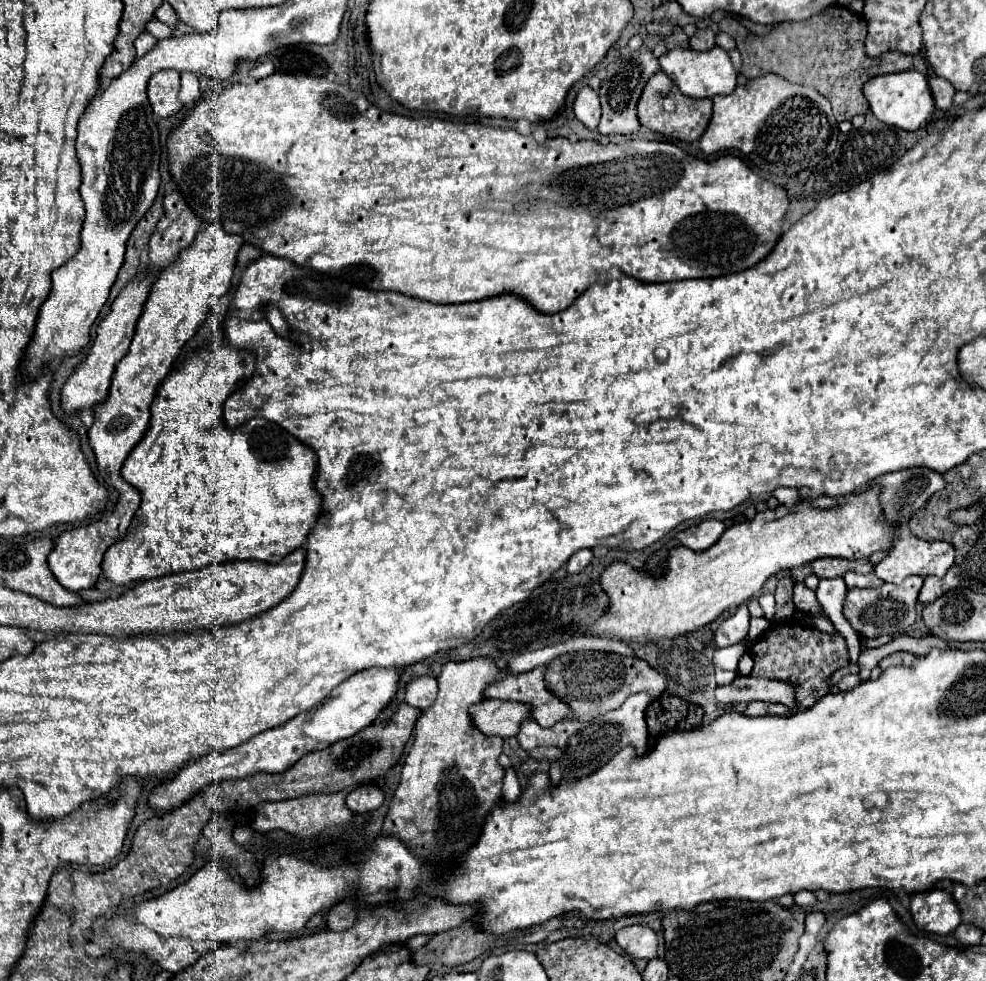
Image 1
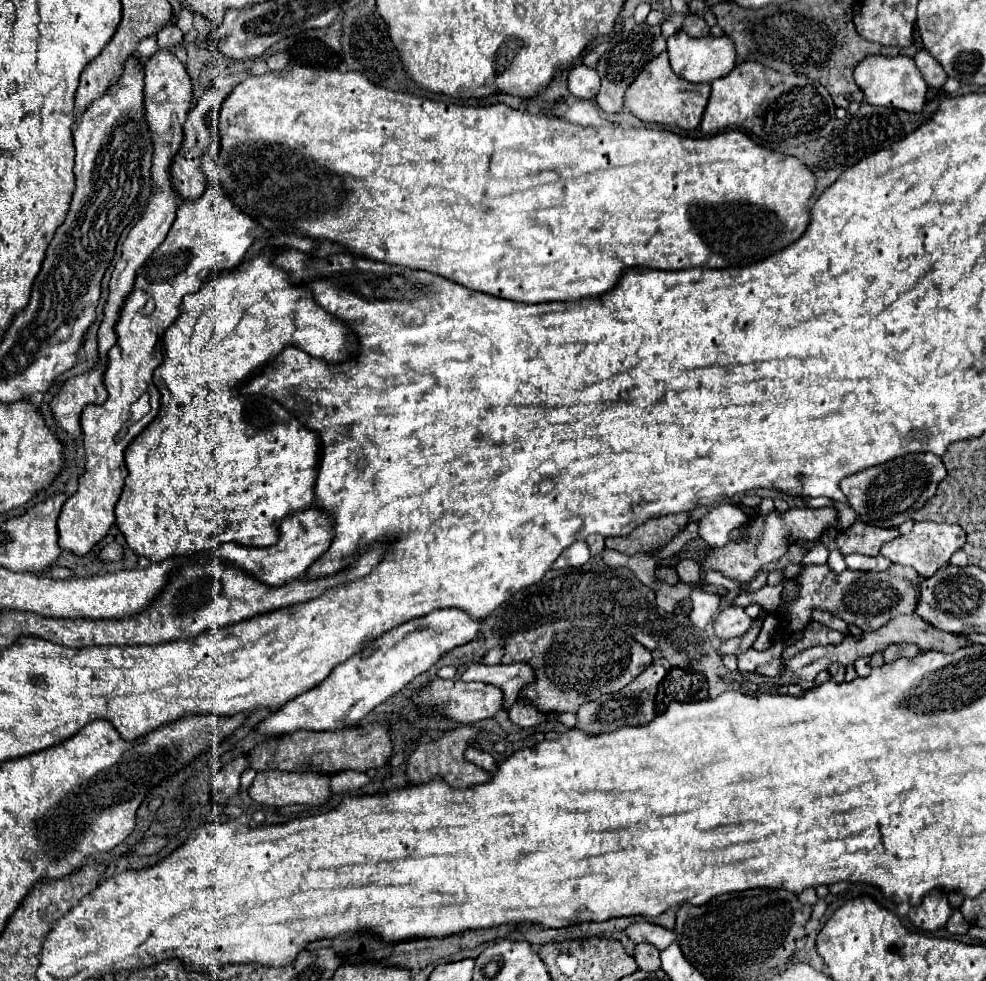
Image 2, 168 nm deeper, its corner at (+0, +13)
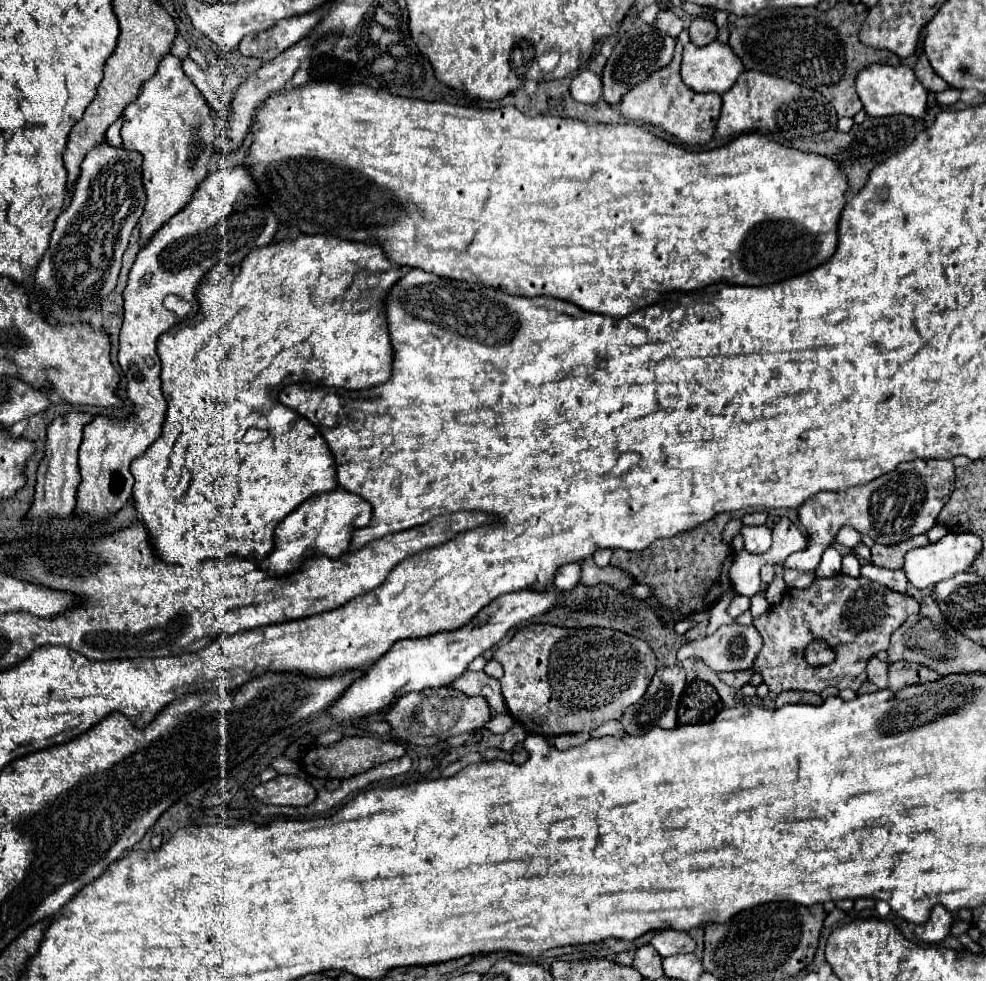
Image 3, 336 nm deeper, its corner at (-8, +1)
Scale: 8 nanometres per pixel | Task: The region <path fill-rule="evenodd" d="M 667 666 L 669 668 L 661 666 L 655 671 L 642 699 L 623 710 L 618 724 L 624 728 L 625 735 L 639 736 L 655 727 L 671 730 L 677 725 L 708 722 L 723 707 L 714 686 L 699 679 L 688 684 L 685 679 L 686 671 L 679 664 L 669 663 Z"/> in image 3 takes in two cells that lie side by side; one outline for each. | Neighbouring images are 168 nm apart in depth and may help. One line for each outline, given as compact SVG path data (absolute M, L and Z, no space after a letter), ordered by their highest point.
M669 663L667 666L669 668L661 666L655 671L651 684L649 684L642 699L623 710L618 724L624 728L625 735L639 736L655 727L664 728L665 730L677 727L677 709L680 697L688 683L685 679L686 671L679 664L672 665Z
M699 679L686 685L677 709L678 725L704 723L723 707L714 686Z

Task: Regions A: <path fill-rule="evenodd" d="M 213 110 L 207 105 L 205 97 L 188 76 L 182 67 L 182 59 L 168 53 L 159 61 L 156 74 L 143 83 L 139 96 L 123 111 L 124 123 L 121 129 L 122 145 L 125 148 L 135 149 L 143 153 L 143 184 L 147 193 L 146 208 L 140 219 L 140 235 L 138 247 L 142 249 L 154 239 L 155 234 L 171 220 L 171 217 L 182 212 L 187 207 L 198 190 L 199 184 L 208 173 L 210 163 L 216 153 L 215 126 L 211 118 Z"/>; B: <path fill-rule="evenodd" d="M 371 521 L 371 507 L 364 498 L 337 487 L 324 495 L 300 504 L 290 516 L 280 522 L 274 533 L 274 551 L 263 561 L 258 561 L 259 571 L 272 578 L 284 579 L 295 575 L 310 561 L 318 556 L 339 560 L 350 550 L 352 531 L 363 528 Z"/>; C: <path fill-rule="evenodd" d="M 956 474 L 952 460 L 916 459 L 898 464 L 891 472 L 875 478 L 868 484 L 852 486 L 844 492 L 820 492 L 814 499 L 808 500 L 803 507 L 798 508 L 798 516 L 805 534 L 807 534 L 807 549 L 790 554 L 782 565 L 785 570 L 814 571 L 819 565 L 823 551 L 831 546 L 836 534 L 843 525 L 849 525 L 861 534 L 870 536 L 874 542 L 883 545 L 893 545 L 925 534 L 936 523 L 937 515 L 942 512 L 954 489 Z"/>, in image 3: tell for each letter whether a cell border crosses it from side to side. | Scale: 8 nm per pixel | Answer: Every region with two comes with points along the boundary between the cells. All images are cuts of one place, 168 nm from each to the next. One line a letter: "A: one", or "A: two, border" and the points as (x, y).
A: one
B: one
C: one

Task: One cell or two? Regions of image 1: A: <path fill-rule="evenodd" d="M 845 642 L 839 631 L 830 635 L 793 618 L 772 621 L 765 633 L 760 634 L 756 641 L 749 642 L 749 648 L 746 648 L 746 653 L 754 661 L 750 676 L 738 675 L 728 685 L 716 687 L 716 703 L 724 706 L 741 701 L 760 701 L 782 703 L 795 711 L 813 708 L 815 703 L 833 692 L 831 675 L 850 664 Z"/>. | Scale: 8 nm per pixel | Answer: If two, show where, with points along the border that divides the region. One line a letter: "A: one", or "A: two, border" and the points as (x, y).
A: two, border (750, 676), (777, 679), (789, 683), (793, 688), (794, 707)

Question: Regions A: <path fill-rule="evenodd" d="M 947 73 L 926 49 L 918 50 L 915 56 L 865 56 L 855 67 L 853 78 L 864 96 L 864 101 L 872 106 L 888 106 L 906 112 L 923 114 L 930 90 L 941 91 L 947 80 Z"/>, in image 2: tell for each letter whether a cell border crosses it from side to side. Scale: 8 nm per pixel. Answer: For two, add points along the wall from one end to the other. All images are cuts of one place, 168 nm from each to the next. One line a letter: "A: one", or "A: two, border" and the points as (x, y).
A: two, border (913, 57), (912, 60), (920, 71), (929, 90)

